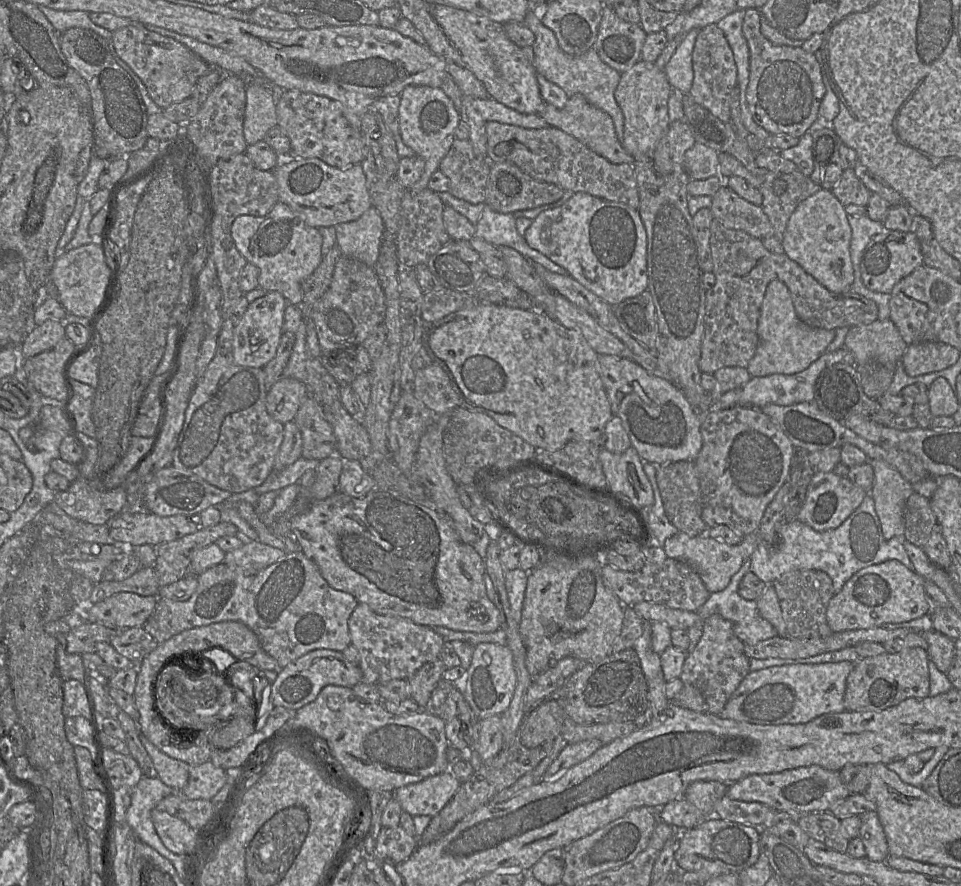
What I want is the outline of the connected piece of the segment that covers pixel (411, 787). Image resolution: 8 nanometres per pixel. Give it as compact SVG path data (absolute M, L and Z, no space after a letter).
M450 770L408 784L394 792L402 810L411 816L435 816L451 800L461 783Z

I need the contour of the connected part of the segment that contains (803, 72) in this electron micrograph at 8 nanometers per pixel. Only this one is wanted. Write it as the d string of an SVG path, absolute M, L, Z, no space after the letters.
M759 9L744 10L742 31L750 53L750 75L746 100L753 120L771 135L788 134L800 138L819 117L819 107L826 93L822 79L822 67L815 55L801 47L775 45L761 33L761 12Z

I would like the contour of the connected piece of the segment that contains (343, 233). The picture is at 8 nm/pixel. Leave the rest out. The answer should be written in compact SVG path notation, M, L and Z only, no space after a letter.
M374 206L359 219L341 223L336 228L337 245L342 255L373 267L376 263L384 234L383 220Z

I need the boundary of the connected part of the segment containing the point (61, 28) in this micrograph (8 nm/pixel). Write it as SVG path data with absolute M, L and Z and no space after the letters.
M46 6L38 7L58 33L62 33L70 28L84 28L92 30L93 32L103 37L108 41L110 52L112 53L116 62L129 74L134 73L130 67L117 56L112 45L112 32L103 27L95 25L90 20L89 13L84 11L55 10Z

